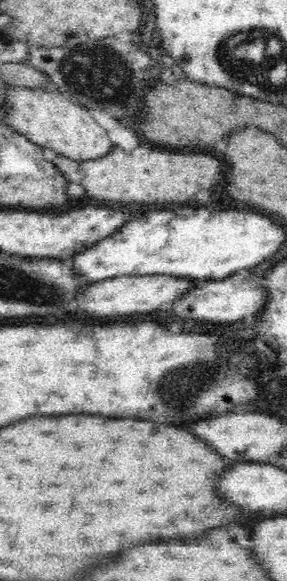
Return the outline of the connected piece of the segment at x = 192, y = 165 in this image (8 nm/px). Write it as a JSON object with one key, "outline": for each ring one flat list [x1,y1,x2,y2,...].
{"outline":[[115,145,107,156,97,160,74,161,50,155,55,166,69,183,85,187,87,194,107,202,127,204,171,204,195,200,197,192,211,190,223,180,223,166,217,158,205,154,175,154,139,146,130,153]]}

